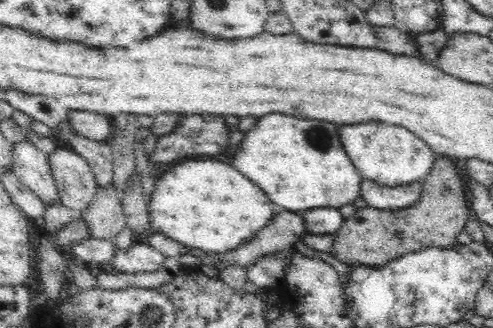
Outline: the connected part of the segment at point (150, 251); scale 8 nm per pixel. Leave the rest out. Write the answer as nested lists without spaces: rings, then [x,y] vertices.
[[[135,242],[128,249],[117,249],[110,263],[98,268],[109,273],[123,272],[128,275],[157,272],[164,266],[165,258],[162,252],[146,242]]]

